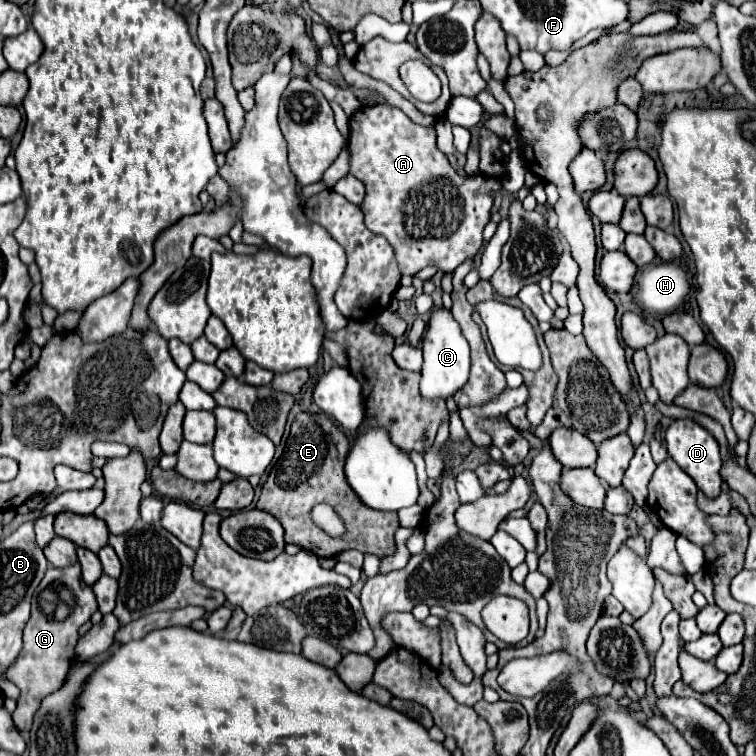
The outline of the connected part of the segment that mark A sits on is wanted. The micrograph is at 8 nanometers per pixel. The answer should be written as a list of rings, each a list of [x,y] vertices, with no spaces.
[[[376,104],[358,110],[350,118],[350,174],[366,186],[366,196],[360,204],[366,226],[384,236],[394,248],[394,258],[402,276],[414,276],[426,266],[436,266],[440,272],[454,272],[466,258],[476,256],[482,246],[482,230],[490,220],[492,192],[498,192],[502,184],[488,176],[460,178],[450,166],[446,154],[436,146],[434,126],[422,128],[414,124],[402,110],[390,104]]]

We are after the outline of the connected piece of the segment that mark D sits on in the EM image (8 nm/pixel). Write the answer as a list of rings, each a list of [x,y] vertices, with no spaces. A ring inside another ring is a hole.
[[[684,418],[684,420],[674,420],[668,426],[664,438],[666,438],[668,454],[674,458],[674,462],[696,482],[696,486],[708,498],[716,498],[720,494],[720,488],[722,488],[722,478],[720,478],[722,458],[720,458],[718,442],[714,440],[714,436],[706,428],[702,428],[700,424],[692,422],[690,418]]]

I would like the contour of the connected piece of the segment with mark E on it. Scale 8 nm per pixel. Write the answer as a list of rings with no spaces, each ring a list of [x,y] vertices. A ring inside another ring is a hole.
[[[298,414],[292,422],[292,430],[284,448],[284,454],[270,470],[262,494],[258,500],[258,508],[276,516],[284,530],[288,544],[302,544],[310,548],[320,558],[336,556],[344,550],[360,550],[364,554],[374,554],[378,558],[390,556],[396,552],[394,532],[398,530],[398,514],[372,510],[360,502],[356,492],[350,488],[344,476],[344,462],[350,450],[350,442],[346,434],[324,414]],[[298,476],[308,476],[298,480]],[[326,502],[334,508],[334,512],[342,518],[346,532],[340,538],[332,538],[324,534],[310,518],[310,512],[316,504]]]

